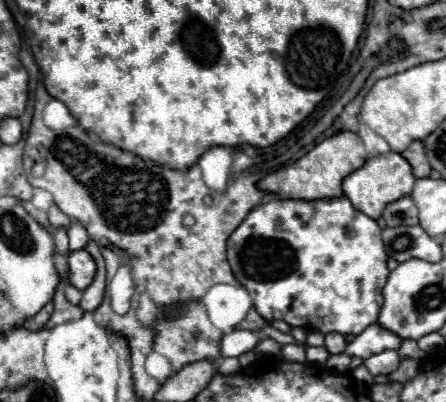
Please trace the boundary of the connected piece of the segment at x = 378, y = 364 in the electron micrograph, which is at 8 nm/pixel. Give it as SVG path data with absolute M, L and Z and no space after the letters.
M385 350L385 352L381 352L381 354L375 354L375 356L367 358L367 360L365 360L365 366L369 368L369 372L371 372L373 376L377 376L377 374L391 374L391 372L395 372L397 366L399 366L399 362L401 362L399 352L395 352L395 350Z

